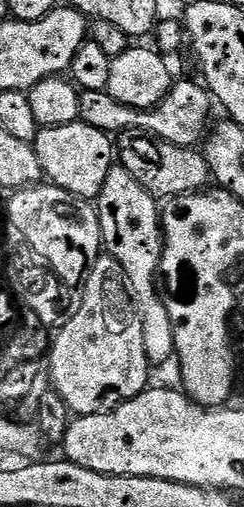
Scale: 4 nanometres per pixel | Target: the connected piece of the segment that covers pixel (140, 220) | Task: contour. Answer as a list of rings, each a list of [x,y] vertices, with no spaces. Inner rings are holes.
[[[115,164],[108,172],[108,180],[104,180],[104,188],[96,199],[96,209],[102,225],[102,241],[105,249],[124,268],[124,272],[130,277],[130,288],[142,290],[142,294],[150,294],[150,290],[160,290],[160,271],[162,268],[162,210],[159,199],[147,192],[138,181],[120,164]]]

